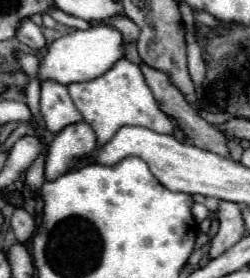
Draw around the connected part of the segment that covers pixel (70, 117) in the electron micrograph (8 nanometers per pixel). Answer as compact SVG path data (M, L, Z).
M43 81L39 111L47 129L53 133L59 133L63 127L73 125L75 121L83 121L81 113L75 109L69 97L67 87L55 81Z

